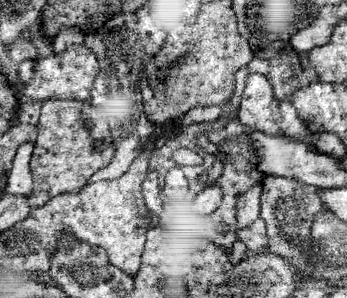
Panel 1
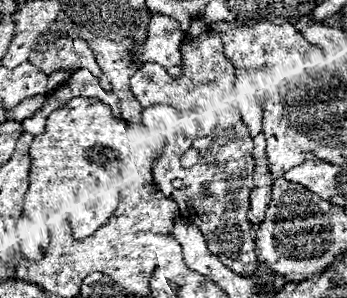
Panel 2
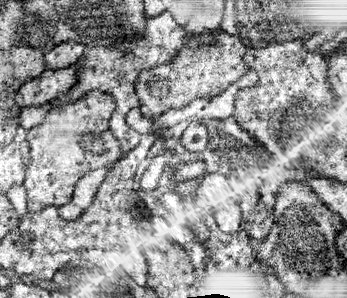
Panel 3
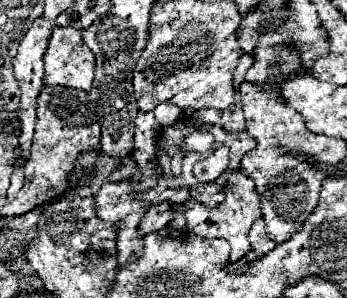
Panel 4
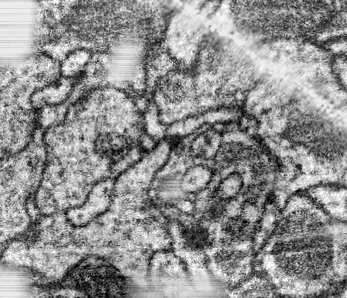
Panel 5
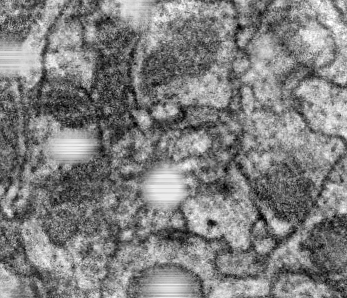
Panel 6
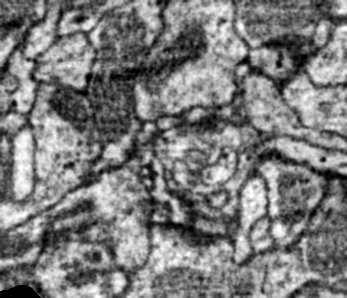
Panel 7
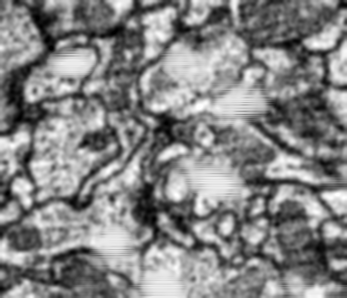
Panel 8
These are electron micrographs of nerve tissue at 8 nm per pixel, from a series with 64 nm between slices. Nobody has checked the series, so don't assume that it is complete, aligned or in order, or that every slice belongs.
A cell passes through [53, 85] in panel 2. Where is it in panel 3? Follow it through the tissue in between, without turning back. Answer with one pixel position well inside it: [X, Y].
[64, 56]

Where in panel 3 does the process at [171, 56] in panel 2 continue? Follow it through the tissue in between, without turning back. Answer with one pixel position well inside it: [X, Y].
[115, 72]

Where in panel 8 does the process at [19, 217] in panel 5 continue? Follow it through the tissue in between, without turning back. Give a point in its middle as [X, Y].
[2, 157]

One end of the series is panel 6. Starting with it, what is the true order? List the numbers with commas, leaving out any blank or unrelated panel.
6, 4, 7, 1, 8, 3, 5, 2

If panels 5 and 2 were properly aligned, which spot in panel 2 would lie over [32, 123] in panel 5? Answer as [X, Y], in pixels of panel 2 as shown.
[13, 134]

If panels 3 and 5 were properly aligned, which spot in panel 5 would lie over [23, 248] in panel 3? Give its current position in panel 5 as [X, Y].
[31, 245]

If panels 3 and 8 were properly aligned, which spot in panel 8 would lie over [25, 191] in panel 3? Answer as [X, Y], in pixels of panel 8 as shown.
[30, 187]

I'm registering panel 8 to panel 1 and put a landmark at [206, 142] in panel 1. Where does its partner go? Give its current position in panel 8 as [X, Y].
[210, 136]

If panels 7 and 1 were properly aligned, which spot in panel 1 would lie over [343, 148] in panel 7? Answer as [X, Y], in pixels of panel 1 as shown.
[341, 154]

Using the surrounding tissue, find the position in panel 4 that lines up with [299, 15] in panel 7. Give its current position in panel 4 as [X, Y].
[297, 12]

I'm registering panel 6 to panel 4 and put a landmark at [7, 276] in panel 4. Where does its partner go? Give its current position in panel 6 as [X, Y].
[7, 276]

